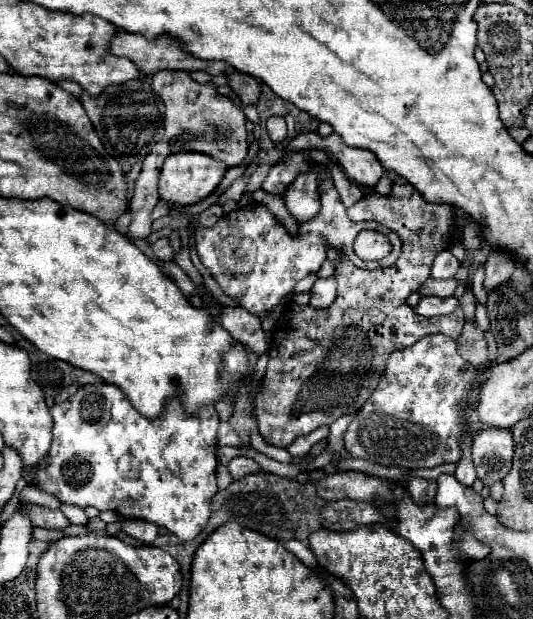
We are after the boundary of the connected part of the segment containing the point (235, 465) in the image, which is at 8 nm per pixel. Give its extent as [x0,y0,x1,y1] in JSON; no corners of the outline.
[227,456,259,480]

